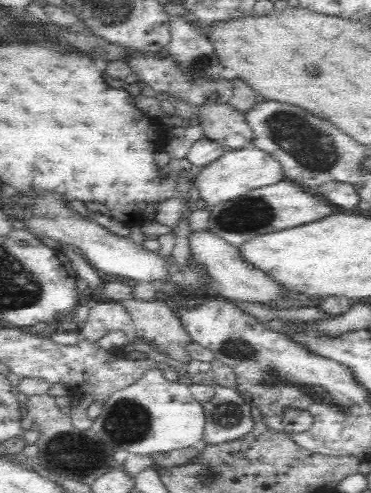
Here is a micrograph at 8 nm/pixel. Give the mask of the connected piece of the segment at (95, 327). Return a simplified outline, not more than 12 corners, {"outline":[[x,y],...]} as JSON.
{"outline":[[98,302],[78,333],[96,341],[122,331],[127,348],[138,342],[136,327],[116,302]]}

